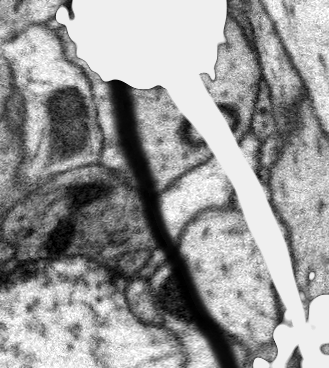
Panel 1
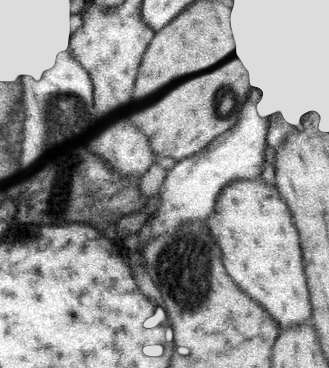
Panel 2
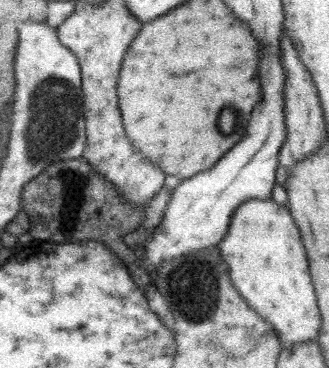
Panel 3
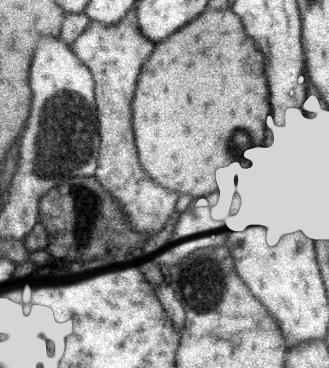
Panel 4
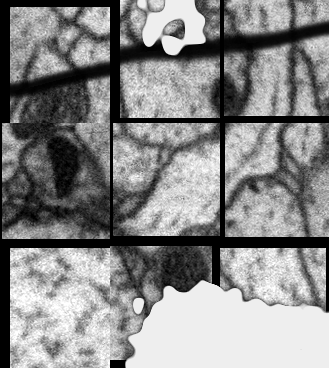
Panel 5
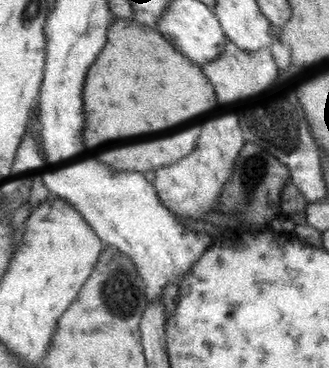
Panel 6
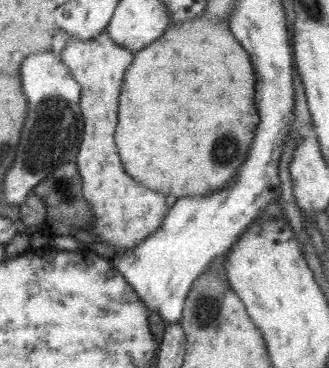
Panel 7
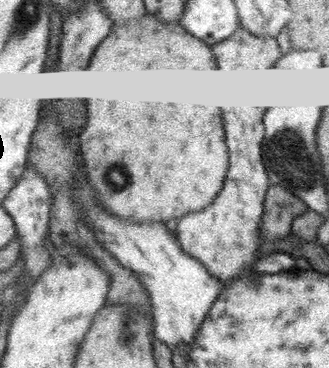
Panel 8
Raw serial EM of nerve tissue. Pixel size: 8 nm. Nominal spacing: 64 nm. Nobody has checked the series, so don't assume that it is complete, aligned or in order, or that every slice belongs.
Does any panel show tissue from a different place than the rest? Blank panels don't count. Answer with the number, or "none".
none

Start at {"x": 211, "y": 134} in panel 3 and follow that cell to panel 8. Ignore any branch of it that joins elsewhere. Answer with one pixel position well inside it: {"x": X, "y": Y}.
{"x": 158, "y": 119}

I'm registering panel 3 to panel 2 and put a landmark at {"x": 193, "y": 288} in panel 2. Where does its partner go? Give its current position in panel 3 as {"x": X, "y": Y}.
{"x": 199, "y": 298}

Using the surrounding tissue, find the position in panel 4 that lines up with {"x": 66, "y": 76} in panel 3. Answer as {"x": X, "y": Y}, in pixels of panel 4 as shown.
{"x": 80, "y": 88}

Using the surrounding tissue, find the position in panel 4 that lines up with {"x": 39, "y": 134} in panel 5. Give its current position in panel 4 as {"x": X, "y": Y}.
{"x": 58, "y": 182}

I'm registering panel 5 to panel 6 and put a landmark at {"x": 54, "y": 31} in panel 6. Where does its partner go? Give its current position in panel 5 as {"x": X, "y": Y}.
{"x": 285, "y": 17}

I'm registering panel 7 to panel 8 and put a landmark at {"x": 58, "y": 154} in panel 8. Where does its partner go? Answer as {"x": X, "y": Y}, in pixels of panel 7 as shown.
{"x": 286, "y": 134}

